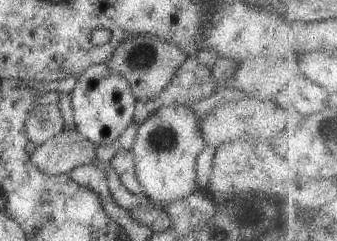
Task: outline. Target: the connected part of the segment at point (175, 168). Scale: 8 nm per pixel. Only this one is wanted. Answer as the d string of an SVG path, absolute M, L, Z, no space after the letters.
M186 105L163 106L151 114L139 126L130 150L142 195L162 207L194 194L199 187L196 160L205 147L199 131L199 117Z

